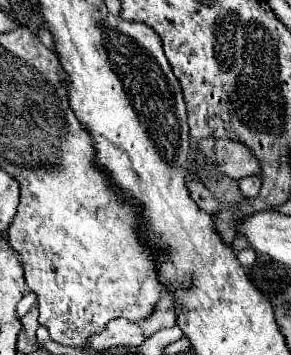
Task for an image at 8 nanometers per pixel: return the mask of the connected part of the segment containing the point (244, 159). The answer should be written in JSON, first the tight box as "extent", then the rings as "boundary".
{"extent":[214,139,260,179],"boundary":[[[218,139],[214,145],[214,153],[214,165],[218,167],[220,175],[226,175],[230,179],[242,179],[260,173],[258,159],[240,141]]]}

